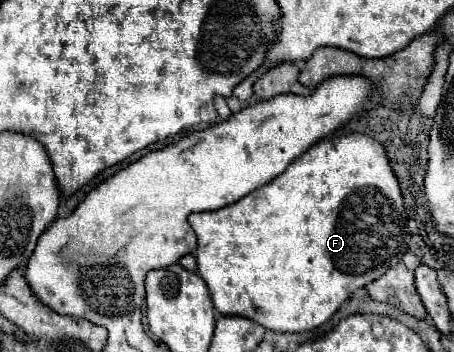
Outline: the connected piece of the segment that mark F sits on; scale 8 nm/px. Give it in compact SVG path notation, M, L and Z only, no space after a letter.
M362 133L318 141L268 185L218 211L192 213L188 221L198 235L198 275L206 281L214 307L222 315L240 315L284 333L312 331L326 323L356 289L398 265L412 237L386 149Z

